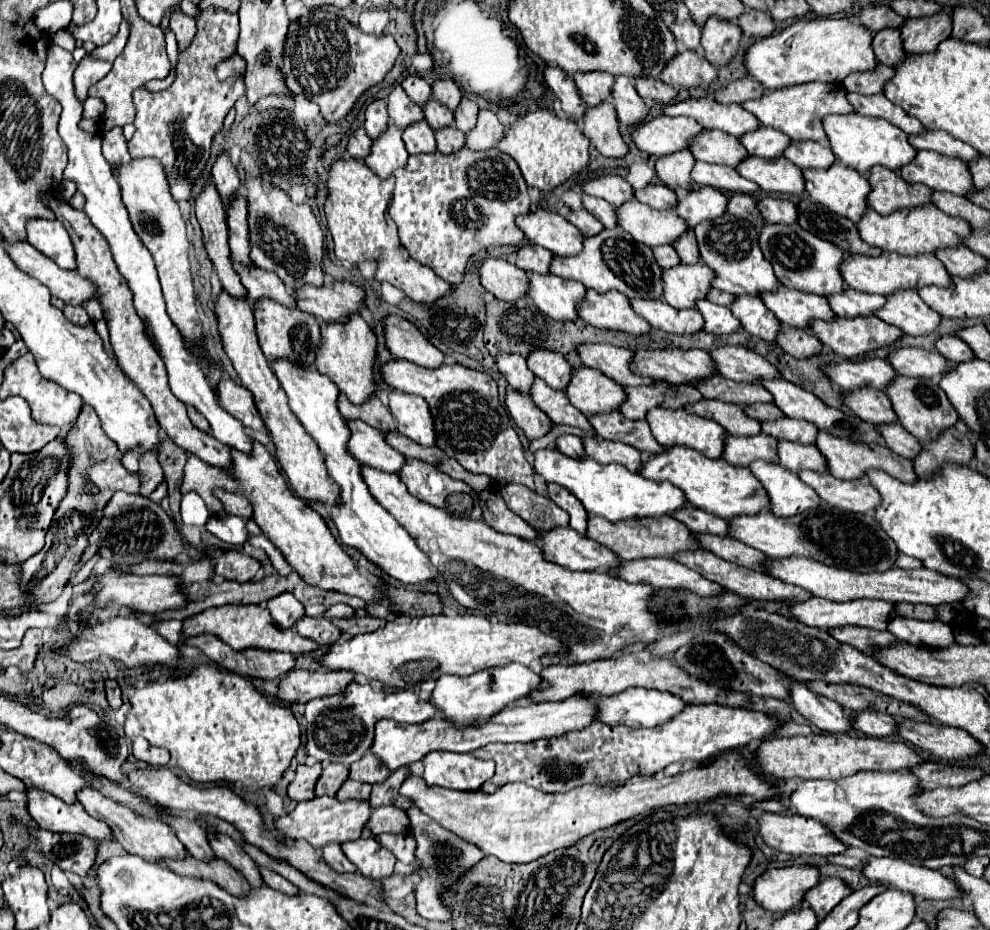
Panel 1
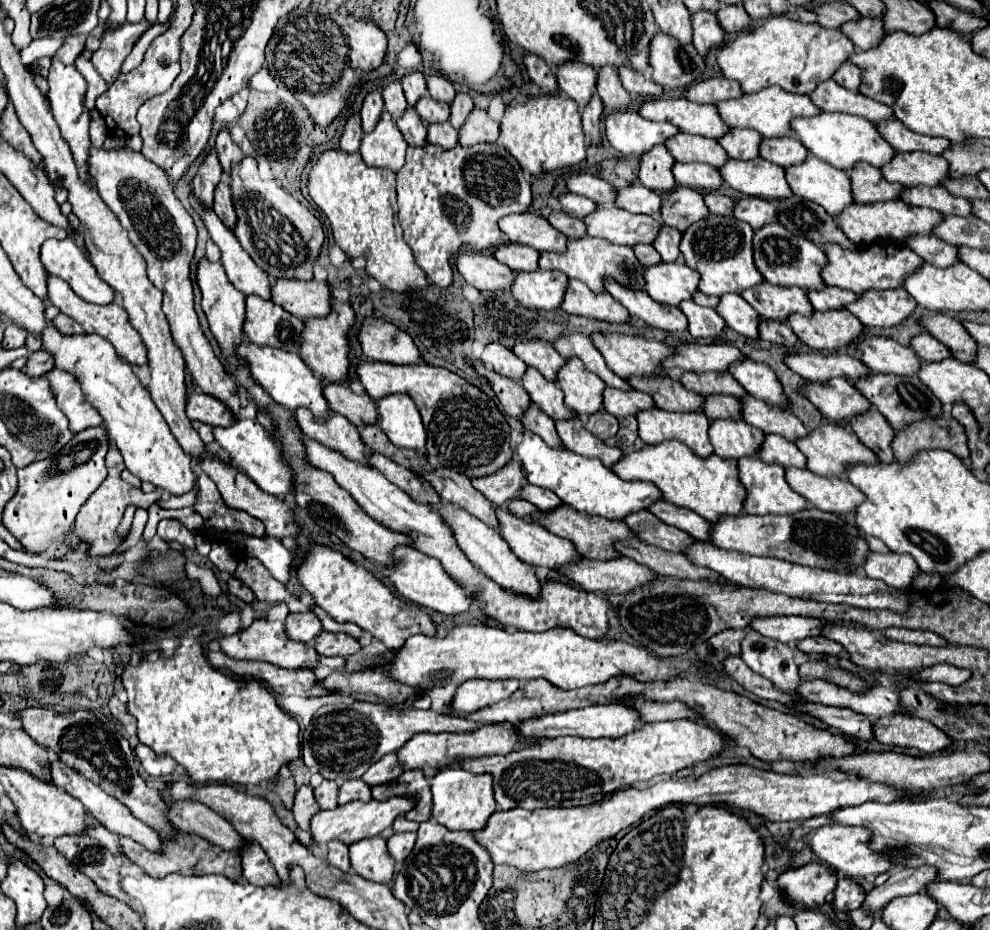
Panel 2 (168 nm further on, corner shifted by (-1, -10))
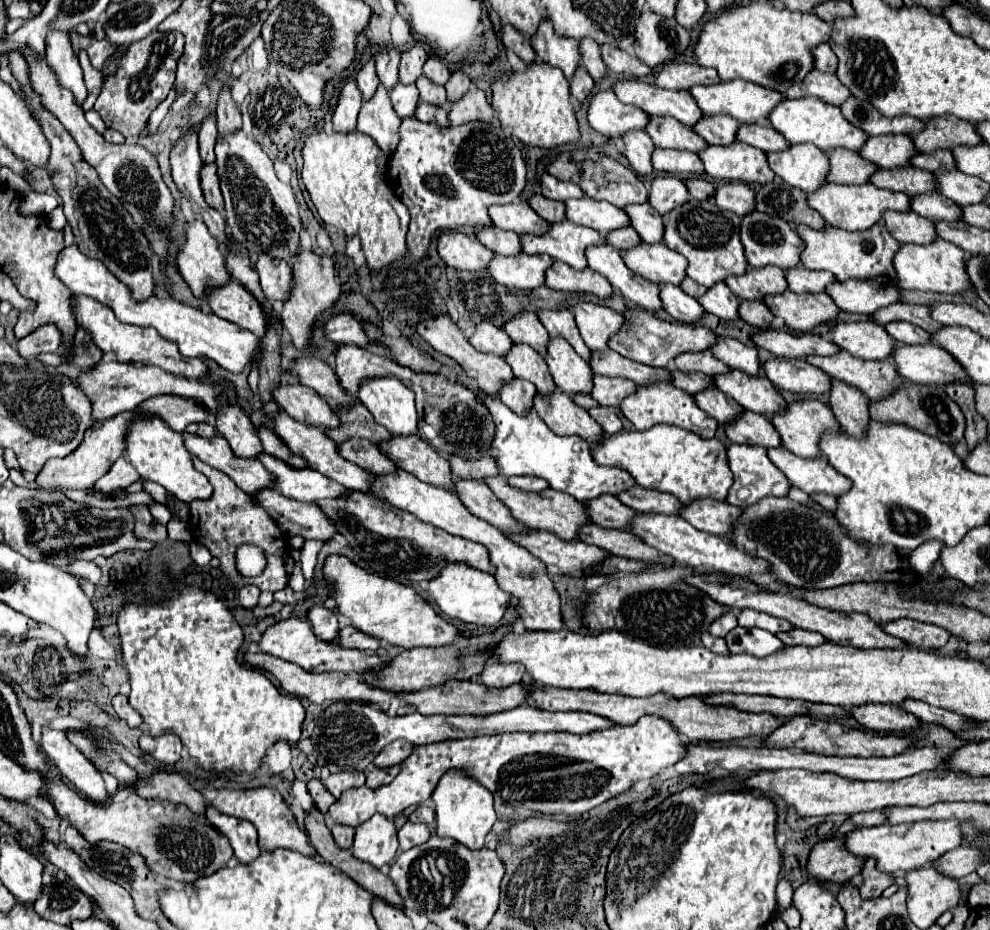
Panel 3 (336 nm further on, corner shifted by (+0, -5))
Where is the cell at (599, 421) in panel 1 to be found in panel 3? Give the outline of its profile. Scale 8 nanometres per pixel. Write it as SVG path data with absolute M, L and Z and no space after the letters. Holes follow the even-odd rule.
M597 406L597 408L591 408L589 414L603 428L605 434L617 434L617 432L623 430L623 422L617 416L615 408L601 408L601 406Z

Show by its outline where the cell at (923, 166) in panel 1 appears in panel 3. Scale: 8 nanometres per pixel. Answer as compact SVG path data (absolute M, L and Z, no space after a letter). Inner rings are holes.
M883 134L879 138L867 138L859 154L881 168L899 168L911 164L909 160L915 156L915 146L909 136Z

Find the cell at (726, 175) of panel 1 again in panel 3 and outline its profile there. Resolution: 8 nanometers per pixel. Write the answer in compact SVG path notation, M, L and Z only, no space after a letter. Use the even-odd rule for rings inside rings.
M655 148L651 154L651 164L657 172L669 172L679 176L703 176L703 162L695 152L687 150L663 150Z

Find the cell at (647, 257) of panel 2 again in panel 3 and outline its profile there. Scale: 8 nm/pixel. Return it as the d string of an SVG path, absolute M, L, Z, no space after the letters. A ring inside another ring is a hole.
M627 226L627 228L619 228L619 230L611 230L607 234L607 242L617 250L627 250L627 248L639 244L641 238L631 226Z

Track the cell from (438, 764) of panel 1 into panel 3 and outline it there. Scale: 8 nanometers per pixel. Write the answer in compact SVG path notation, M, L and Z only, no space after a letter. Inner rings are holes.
M449 770L441 778L431 798L435 802L435 816L437 816L435 832L441 838L453 838L455 842L467 846L469 850L485 848L485 838L491 832L491 826L495 824L497 814L493 810L493 796L483 786L479 786L479 782L473 782L461 770Z

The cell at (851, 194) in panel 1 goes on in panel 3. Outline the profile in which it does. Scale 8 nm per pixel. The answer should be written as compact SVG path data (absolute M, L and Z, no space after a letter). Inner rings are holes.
M809 142L791 144L783 152L769 152L767 162L783 182L801 188L803 192L817 190L829 172L827 154Z

